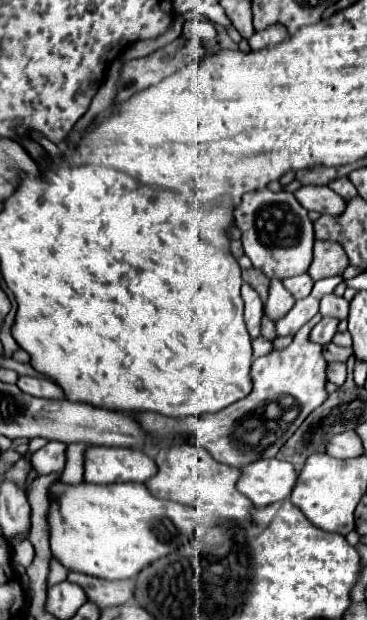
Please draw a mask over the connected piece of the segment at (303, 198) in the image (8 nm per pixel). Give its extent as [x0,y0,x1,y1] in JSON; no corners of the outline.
[295,186,347,216]

